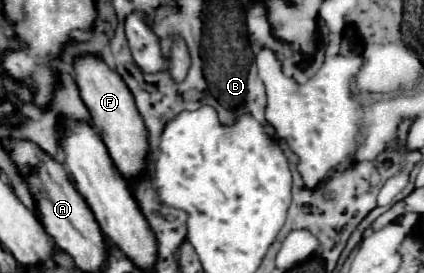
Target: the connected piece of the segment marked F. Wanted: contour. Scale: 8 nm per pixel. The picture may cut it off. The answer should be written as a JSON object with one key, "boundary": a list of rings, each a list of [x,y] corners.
{"boundary":[[[79,56],[73,68],[77,74],[77,86],[79,86],[81,98],[85,106],[89,108],[93,128],[99,130],[101,140],[107,144],[107,150],[109,150],[109,156],[113,158],[115,168],[121,172],[125,180],[133,180],[135,176],[141,176],[147,170],[149,132],[143,124],[143,118],[139,116],[139,110],[135,106],[135,100],[127,84],[123,84],[121,76],[109,70],[107,64],[95,56]]]}

